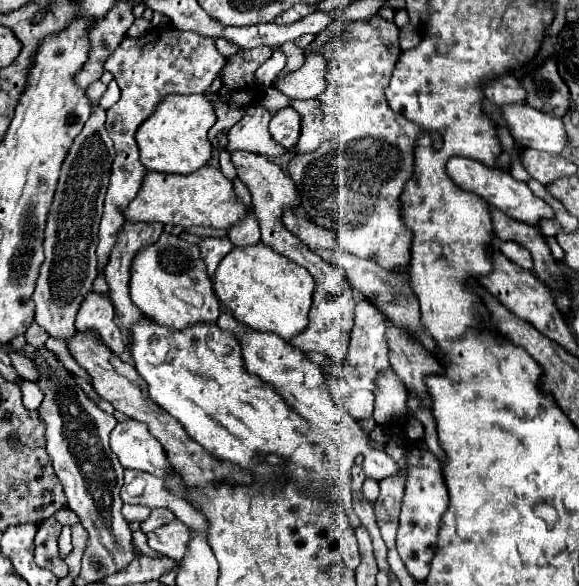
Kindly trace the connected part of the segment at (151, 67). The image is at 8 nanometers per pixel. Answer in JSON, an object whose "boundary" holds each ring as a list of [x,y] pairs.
{"boundary":[[[170,24],[159,27],[157,32],[150,30],[139,38],[124,36],[118,46],[120,48],[114,50],[104,62],[104,68],[112,72],[114,80],[118,82],[122,96],[112,108],[108,108],[106,120],[108,134],[116,148],[116,160],[112,164],[112,178],[98,234],[98,272],[106,268],[118,232],[124,226],[124,216],[120,208],[126,208],[126,204],[134,200],[146,174],[146,168],[142,168],[142,162],[138,160],[138,146],[134,144],[134,132],[138,124],[142,124],[142,120],[150,116],[150,110],[154,110],[158,100],[162,100],[162,96],[166,94],[204,94],[226,64],[226,58],[216,52],[215,39],[178,30]]]}

